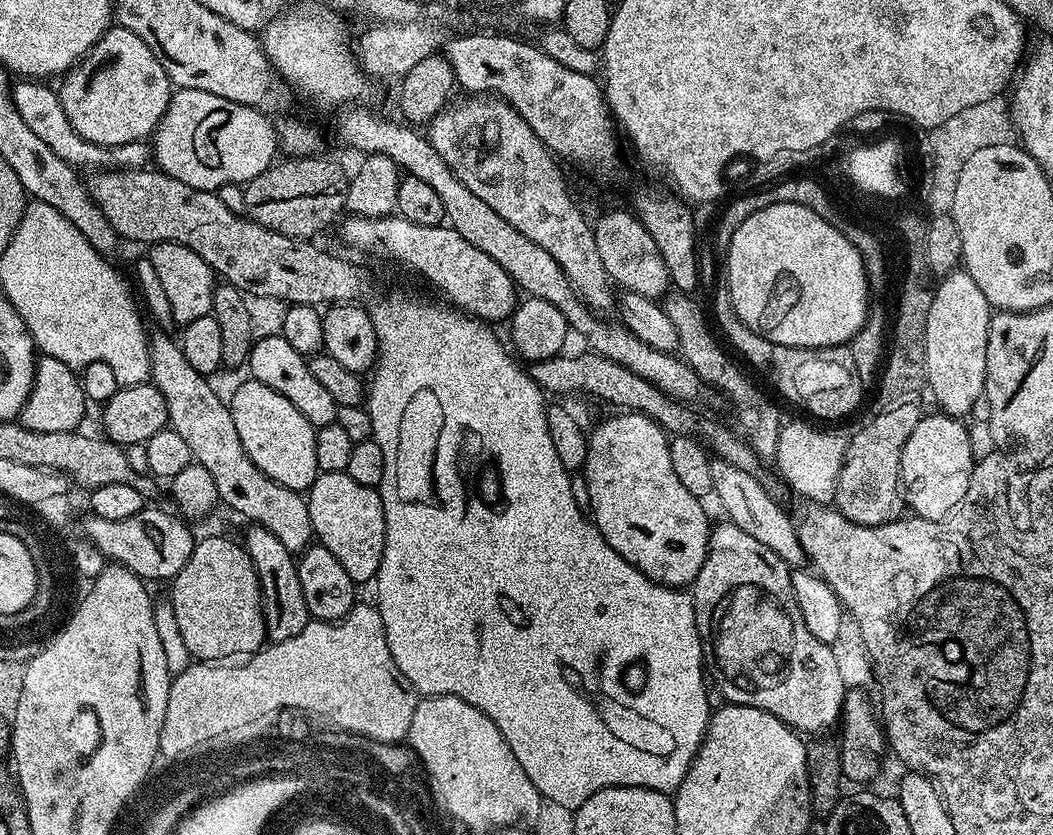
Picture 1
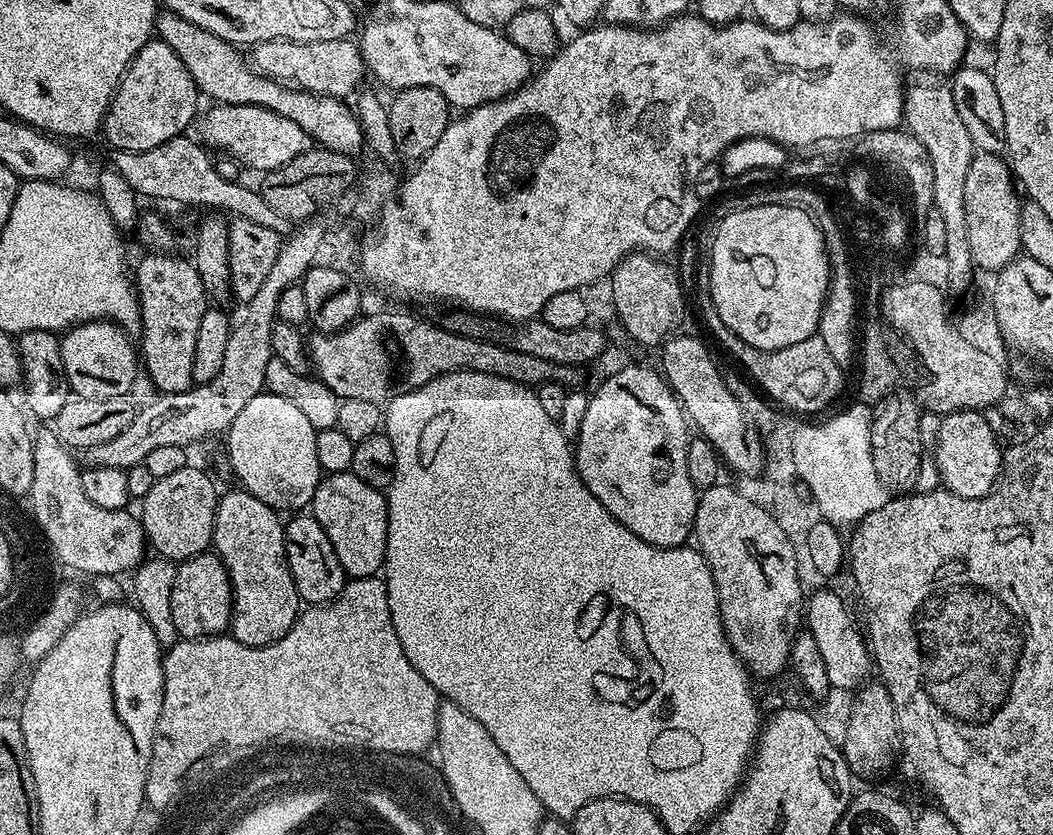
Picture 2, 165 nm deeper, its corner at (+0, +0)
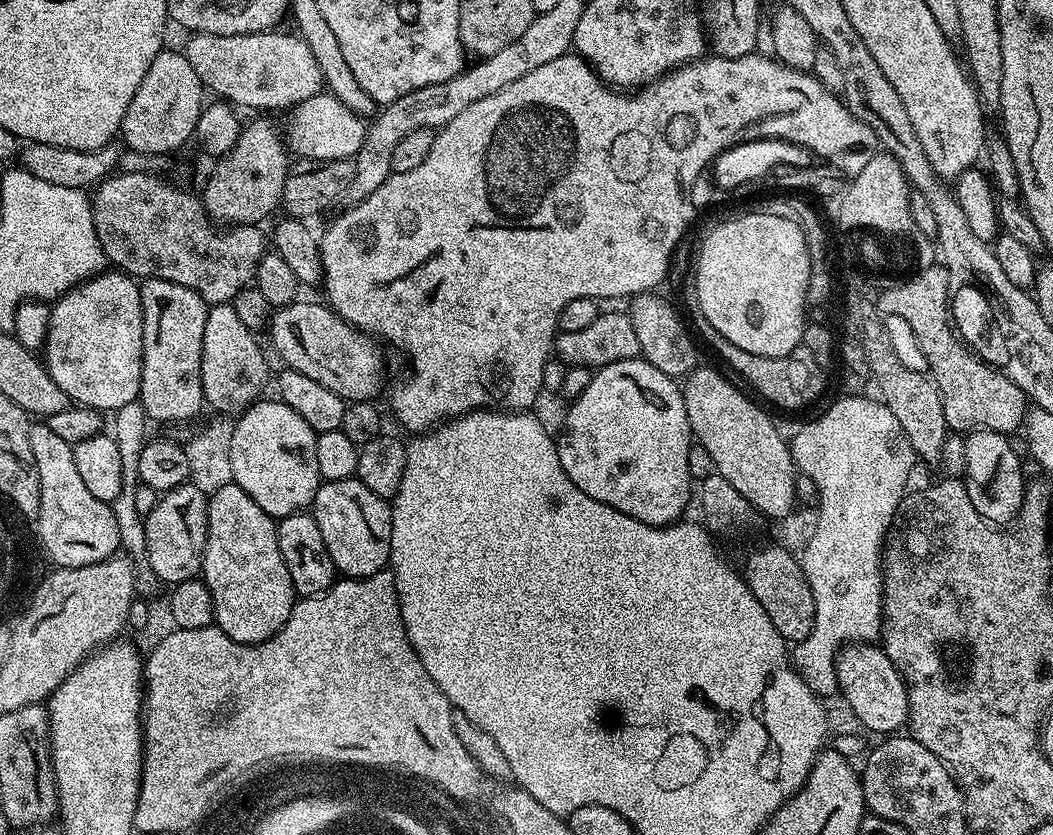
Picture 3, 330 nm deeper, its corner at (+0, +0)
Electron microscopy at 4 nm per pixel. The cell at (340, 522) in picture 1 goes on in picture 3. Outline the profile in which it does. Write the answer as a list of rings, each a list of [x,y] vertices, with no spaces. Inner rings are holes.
[[[360,480],[323,481],[310,511],[314,522],[318,522],[322,542],[326,542],[326,550],[330,550],[330,558],[334,558],[334,566],[341,577],[363,578],[389,567],[392,509],[389,501],[374,494],[374,490],[366,490]]]

